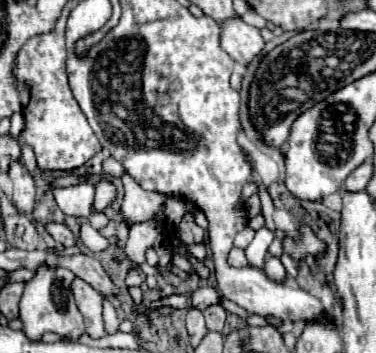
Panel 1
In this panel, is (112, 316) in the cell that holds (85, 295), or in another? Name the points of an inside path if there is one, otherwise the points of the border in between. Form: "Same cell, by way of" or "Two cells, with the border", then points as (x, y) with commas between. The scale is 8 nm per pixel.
Two cells, with the border (105, 299), (104, 310), (102, 315), (105, 323), (106, 334)

